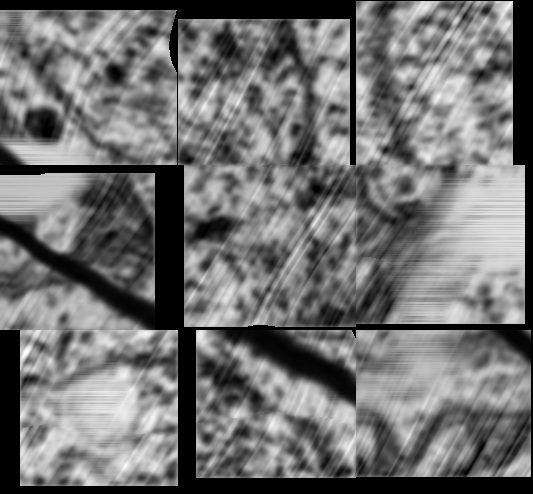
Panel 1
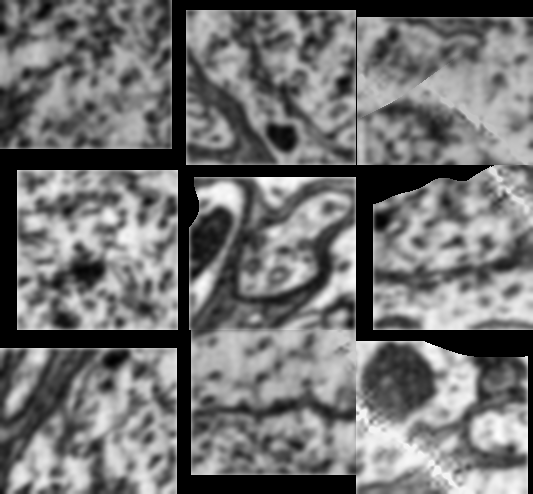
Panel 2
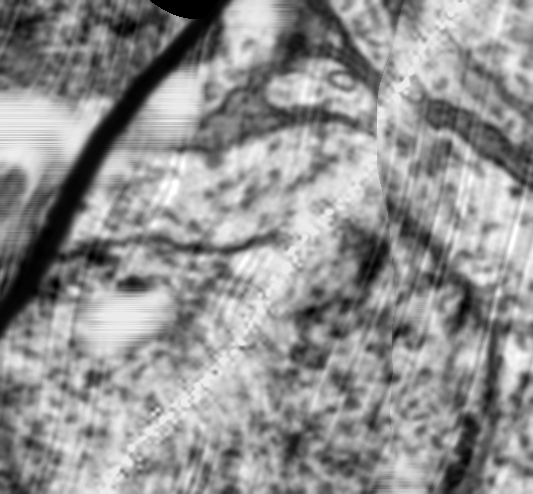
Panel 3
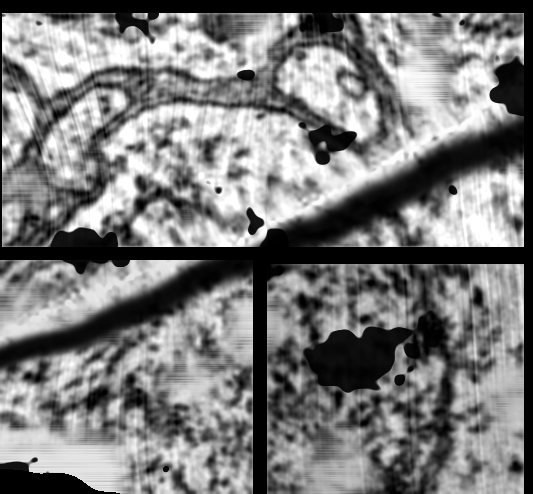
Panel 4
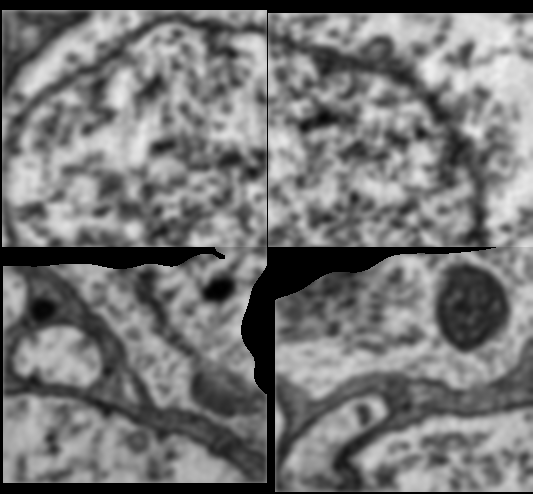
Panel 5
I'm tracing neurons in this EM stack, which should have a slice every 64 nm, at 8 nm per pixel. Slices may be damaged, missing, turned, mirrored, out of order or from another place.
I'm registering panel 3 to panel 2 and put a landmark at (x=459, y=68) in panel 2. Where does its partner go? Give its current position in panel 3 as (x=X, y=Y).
(x=419, y=183)

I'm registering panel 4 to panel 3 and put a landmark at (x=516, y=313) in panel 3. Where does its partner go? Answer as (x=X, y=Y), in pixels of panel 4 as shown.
(x=473, y=352)

